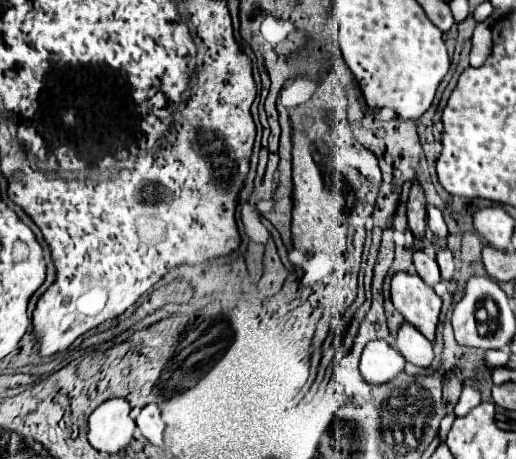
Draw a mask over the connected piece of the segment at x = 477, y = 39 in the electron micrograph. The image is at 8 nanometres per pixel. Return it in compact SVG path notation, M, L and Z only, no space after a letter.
M479 23L473 31L473 39L471 39L473 47L471 47L471 65L479 67L485 63L485 59L489 57L489 51L483 51L483 23Z

